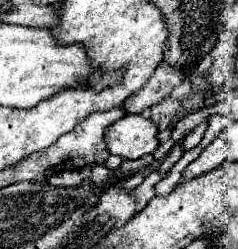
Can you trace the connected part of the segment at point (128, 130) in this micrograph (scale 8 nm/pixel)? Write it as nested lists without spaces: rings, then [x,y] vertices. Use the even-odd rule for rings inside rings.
[[[126,114],[108,126],[104,142],[110,154],[122,156],[126,160],[150,154],[158,146],[158,128],[152,120],[140,114]]]

